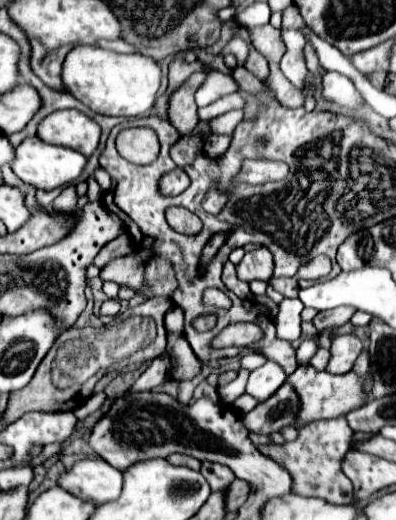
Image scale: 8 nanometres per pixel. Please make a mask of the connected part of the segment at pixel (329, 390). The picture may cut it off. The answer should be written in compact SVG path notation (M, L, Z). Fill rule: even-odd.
M298 366L298 370L294 374L290 374L286 382L294 388L294 392L300 398L300 410L298 410L294 426L348 414L350 410L362 406L366 402L366 398L368 398L368 394L362 392L362 380L358 380L358 376L354 376L354 372L334 376L334 374L328 374L326 370L318 372L312 366Z

